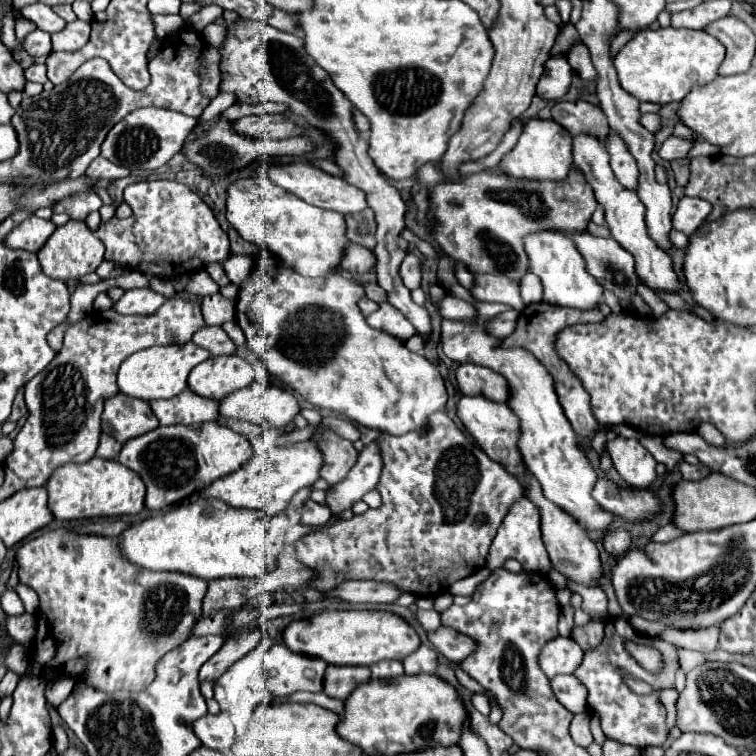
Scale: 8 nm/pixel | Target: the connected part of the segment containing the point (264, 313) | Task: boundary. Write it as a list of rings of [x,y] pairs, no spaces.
[[[269,254],[265,258],[267,260],[261,260],[263,264],[249,280],[239,286],[235,320],[247,338],[247,348],[263,360],[269,374],[285,382],[313,406],[339,412],[365,428],[375,428],[393,436],[409,432],[423,436],[429,430],[429,416],[437,410],[445,410],[447,404],[447,390],[439,370],[421,354],[409,352],[405,342],[367,326],[357,306],[365,290],[357,280],[343,278],[339,272],[327,278],[305,278],[287,270],[275,256]]]

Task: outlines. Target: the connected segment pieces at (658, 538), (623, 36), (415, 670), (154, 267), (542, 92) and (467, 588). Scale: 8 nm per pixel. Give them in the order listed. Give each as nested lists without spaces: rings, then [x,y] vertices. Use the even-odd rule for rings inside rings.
[[[667,524],[667,526],[663,526],[663,528],[659,528],[655,534],[653,534],[653,542],[669,542],[669,540],[675,540],[675,538],[679,538],[679,536],[683,536],[685,532],[681,530],[679,532],[679,528],[677,526],[673,526],[673,524]]]
[[[622,30],[613,39],[609,48],[609,58],[614,58],[618,51],[635,35],[631,30]]]
[[[419,646],[411,656],[403,660],[403,666],[405,666],[405,674],[435,674],[437,652],[427,646]]]
[[[153,180],[153,182],[137,182],[125,188],[125,202],[131,206],[131,218],[119,220],[111,218],[109,222],[99,226],[99,238],[105,244],[105,260],[121,262],[131,270],[149,272],[161,278],[177,278],[183,274],[191,274],[199,268],[205,268],[211,262],[221,262],[229,256],[229,238],[219,228],[209,206],[193,194],[185,184],[175,180]]]
[[[551,56],[545,64],[543,78],[537,84],[537,96],[549,102],[561,100],[571,84],[573,68],[569,66],[565,56]]]
[[[479,570],[479,572],[475,572],[475,574],[471,574],[471,576],[467,576],[467,578],[463,578],[463,580],[457,580],[455,584],[451,584],[449,586],[449,592],[451,594],[463,594],[463,596],[471,596],[473,592],[475,592],[475,586],[477,586],[477,582],[481,582],[483,578],[487,578],[489,576],[489,570]]]

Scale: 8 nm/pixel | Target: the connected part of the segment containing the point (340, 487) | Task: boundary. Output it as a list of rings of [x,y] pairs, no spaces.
[[[371,442],[361,450],[357,464],[351,468],[347,478],[327,488],[327,504],[331,514],[339,516],[341,512],[349,510],[351,504],[359,502],[363,494],[373,490],[375,484],[379,482],[379,470],[381,470],[379,448],[375,446],[375,442]]]

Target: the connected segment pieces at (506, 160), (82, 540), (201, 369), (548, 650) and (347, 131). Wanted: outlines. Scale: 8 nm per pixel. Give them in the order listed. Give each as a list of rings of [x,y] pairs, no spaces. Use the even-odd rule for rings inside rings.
[[[531,118],[515,148],[511,152],[507,152],[501,162],[499,168],[515,178],[543,178],[543,180],[561,180],[563,176],[567,176],[573,158],[571,158],[571,134],[567,130],[563,130],[563,126],[559,126],[553,120],[541,120],[541,118]]]
[[[67,528],[49,530],[17,550],[19,582],[31,586],[39,598],[37,626],[43,636],[35,636],[31,654],[41,666],[63,668],[63,664],[75,656],[87,656],[87,668],[83,678],[97,690],[145,690],[155,678],[155,662],[167,652],[189,638],[201,614],[201,600],[207,592],[203,578],[193,578],[179,572],[155,572],[139,568],[127,562],[121,552],[119,538],[81,534]]]
[[[211,356],[189,374],[189,388],[211,400],[223,400],[227,394],[249,386],[253,380],[251,364],[241,356]]]
[[[557,636],[549,640],[539,654],[539,668],[547,678],[557,674],[573,674],[583,662],[583,650],[573,638]]]
[[[239,20],[231,26],[231,34],[227,36],[227,42],[221,48],[221,70],[225,72],[225,80],[221,82],[221,90],[235,92],[239,102],[247,104],[263,104],[263,102],[285,102],[289,104],[291,112],[297,116],[303,116],[309,126],[317,126],[325,130],[333,142],[339,144],[339,150],[335,154],[335,164],[339,164],[345,170],[345,178],[349,184],[355,184],[367,194],[367,204],[375,212],[377,222],[377,282],[387,292],[389,302],[405,314],[405,318],[417,328],[419,336],[427,336],[431,332],[429,314],[423,306],[417,306],[409,290],[405,288],[399,266],[403,258],[407,256],[407,244],[401,238],[401,232],[405,228],[405,204],[399,196],[399,192],[387,184],[387,180],[381,176],[377,166],[373,166],[369,154],[367,154],[367,140],[359,136],[359,132],[353,126],[351,108],[353,104],[345,98],[345,94],[331,82],[329,74],[317,66],[317,62],[305,52],[305,42],[301,36],[287,34],[281,30],[275,30],[267,24],[251,22],[251,20]]]

